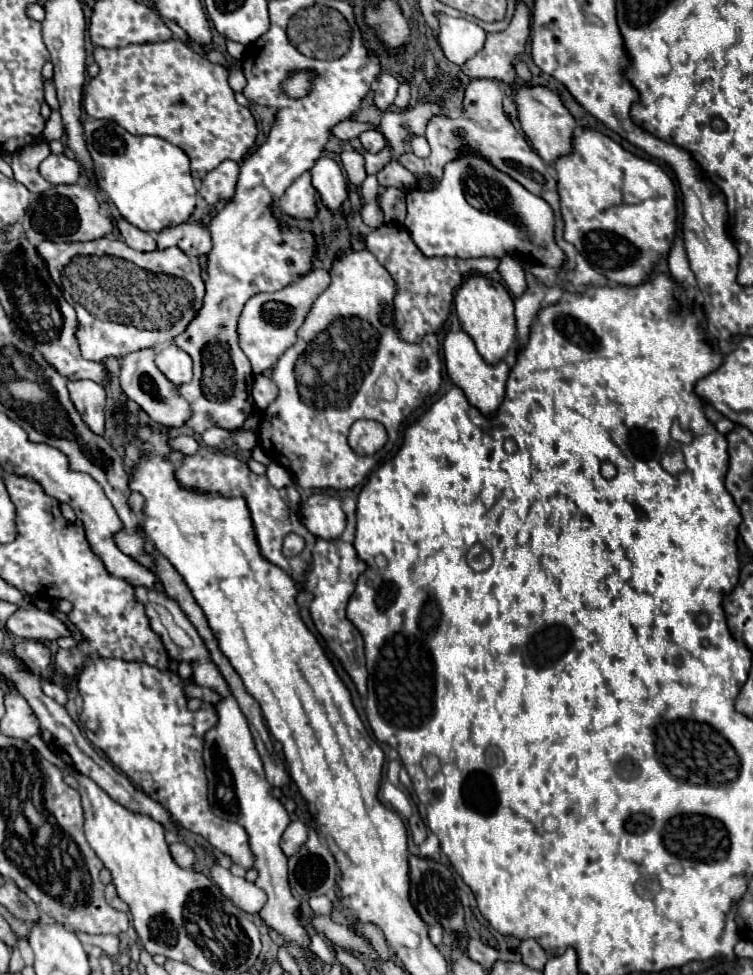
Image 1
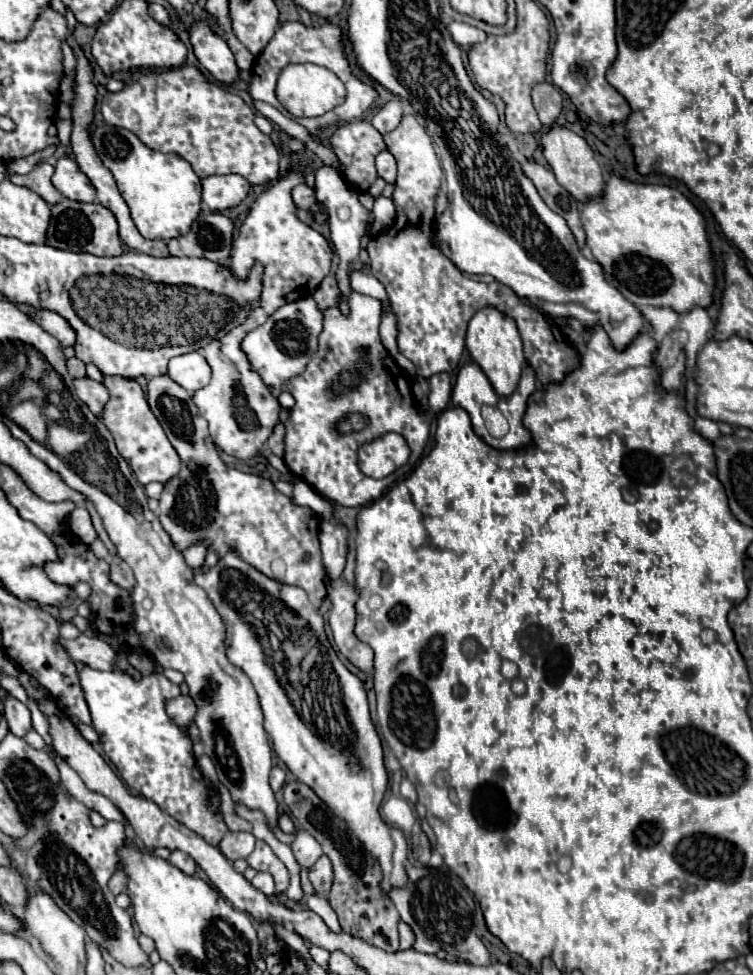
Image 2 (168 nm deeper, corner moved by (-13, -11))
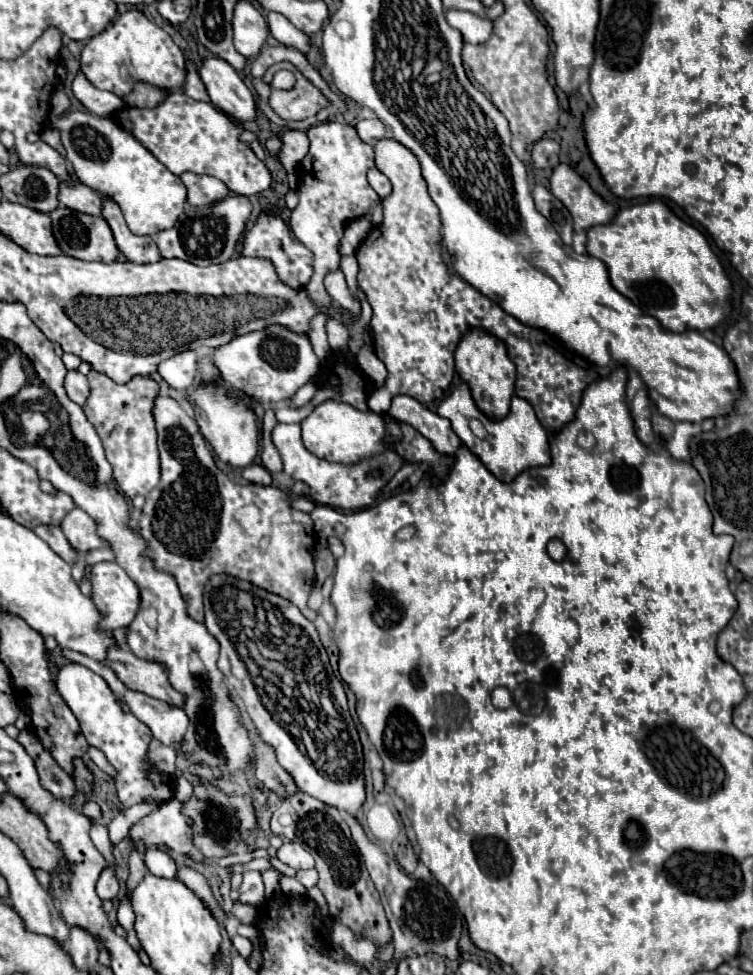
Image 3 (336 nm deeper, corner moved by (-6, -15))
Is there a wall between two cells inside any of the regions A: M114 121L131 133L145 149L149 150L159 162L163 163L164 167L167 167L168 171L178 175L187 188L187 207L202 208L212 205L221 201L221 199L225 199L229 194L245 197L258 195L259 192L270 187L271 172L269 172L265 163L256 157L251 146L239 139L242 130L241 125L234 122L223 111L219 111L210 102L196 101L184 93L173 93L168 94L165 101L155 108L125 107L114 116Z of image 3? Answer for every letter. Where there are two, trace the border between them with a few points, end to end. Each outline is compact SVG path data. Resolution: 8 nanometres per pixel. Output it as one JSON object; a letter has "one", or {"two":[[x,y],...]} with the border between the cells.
{"A":{"two":[[178,176],[185,171],[210,174],[218,178],[230,193]]}}

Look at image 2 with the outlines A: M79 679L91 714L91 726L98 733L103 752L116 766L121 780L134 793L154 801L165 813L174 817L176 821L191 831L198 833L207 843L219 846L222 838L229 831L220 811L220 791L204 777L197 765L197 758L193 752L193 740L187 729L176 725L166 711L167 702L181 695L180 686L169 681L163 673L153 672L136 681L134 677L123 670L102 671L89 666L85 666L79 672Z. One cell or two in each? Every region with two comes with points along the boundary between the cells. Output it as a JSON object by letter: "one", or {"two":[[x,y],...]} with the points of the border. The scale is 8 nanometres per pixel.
{"A":"one"}

